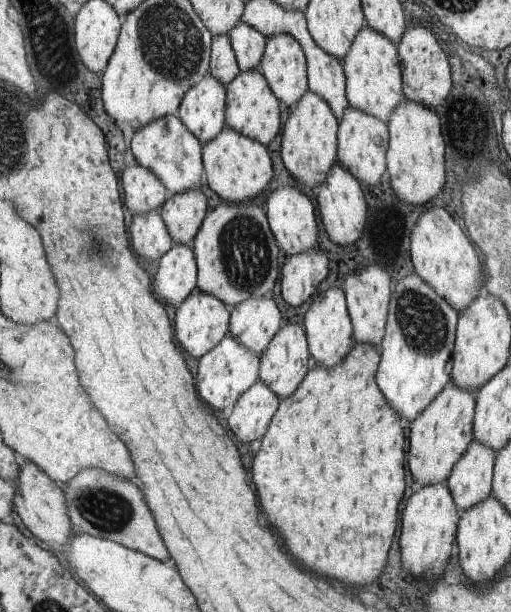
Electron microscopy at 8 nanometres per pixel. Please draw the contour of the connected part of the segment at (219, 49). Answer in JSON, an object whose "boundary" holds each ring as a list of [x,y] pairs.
{"boundary":[[[215,35],[214,52],[211,53],[211,76],[222,82],[223,86],[227,86],[240,74],[241,70],[229,35]]]}

